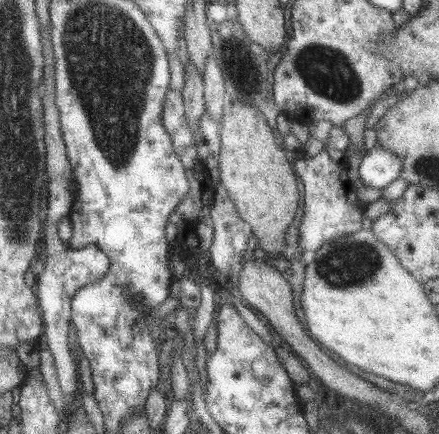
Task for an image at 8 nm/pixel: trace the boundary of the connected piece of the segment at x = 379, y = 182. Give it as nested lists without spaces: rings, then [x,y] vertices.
[[[378,144],[362,154],[358,164],[361,182],[369,188],[381,189],[400,173],[400,160]]]

